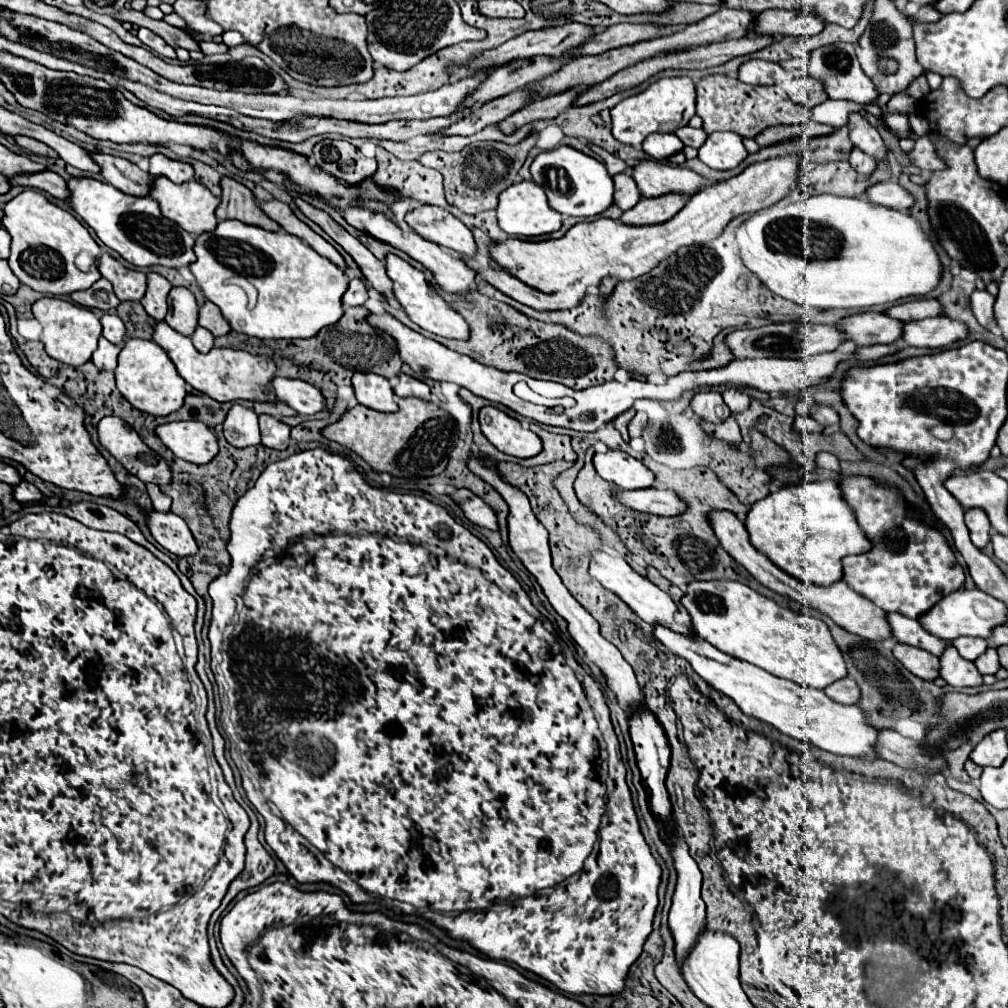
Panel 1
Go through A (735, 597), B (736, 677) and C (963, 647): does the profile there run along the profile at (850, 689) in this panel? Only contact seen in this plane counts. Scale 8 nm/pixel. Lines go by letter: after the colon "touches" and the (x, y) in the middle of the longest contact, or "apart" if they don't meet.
A: touches (835, 680)
B: touches (835, 700)
C: apart

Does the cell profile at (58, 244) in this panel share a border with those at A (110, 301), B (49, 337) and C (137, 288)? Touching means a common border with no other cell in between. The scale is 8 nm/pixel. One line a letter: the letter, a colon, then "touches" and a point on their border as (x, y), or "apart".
A: touches (86, 288)
B: touches (52, 295)
C: touches (98, 271)

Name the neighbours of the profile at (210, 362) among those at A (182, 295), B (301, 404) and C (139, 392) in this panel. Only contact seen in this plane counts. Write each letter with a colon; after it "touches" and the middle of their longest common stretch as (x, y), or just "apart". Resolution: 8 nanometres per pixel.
A: touches (175, 329)
B: touches (272, 391)
C: touches (170, 358)

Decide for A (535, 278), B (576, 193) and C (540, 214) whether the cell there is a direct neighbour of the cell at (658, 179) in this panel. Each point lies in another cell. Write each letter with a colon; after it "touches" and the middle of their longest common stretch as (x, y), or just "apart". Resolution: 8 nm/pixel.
A: touches (698, 190)
B: apart
C: apart

